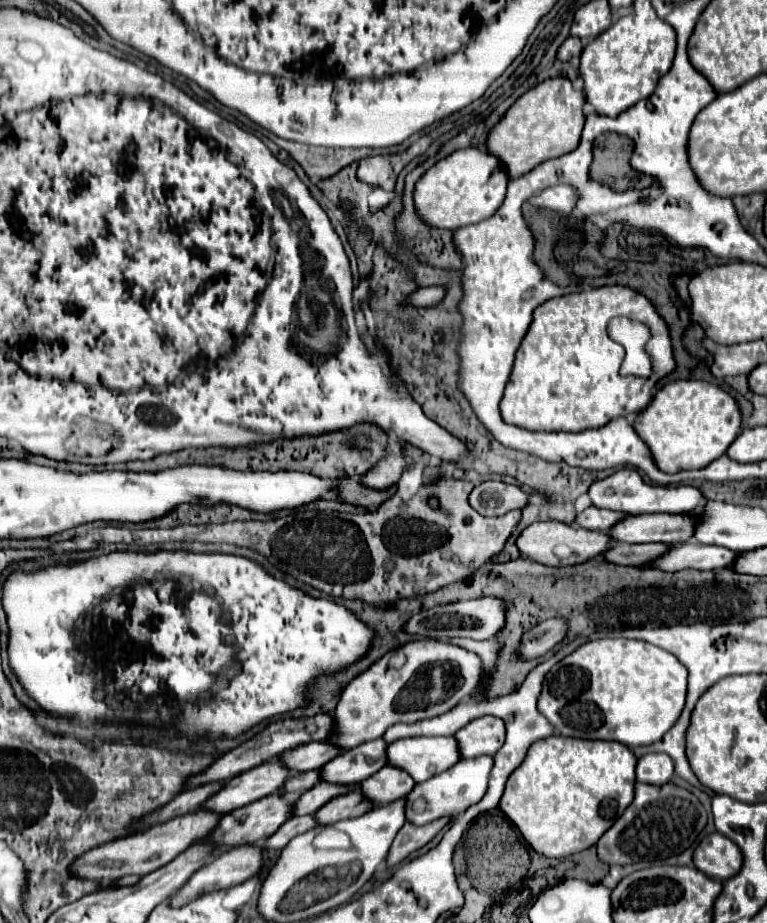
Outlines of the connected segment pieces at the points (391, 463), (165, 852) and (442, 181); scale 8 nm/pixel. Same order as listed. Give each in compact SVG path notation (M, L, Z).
M392 454L384 458L374 470L370 470L364 478L362 484L370 488L388 488L392 484L398 484L402 472L408 468L408 460L400 454Z
M196 810L196 812L188 812L180 818L174 818L170 822L158 824L158 826L150 826L144 832L138 834L130 834L126 838L118 838L112 842L106 842L102 846L96 846L88 852L84 852L80 858L74 860L72 870L68 870L72 876L76 878L86 878L86 880L98 880L102 884L108 884L112 880L124 878L128 874L136 874L136 876L146 876L152 870L158 870L160 866L168 864L170 860L174 860L178 854L182 854L186 848L192 846L192 842L198 842L200 838L208 836L210 830L218 824L220 814L212 814L206 810Z
M484 148L456 150L434 164L414 186L414 206L418 218L432 228L458 230L490 218L504 200L508 176L504 166Z

